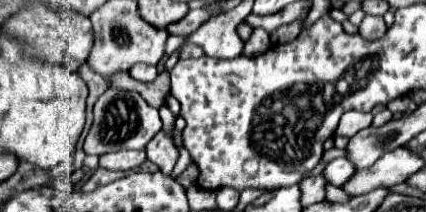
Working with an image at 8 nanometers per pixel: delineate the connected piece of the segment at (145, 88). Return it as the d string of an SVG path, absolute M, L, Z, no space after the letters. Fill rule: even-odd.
M161 71L157 75L157 79L151 83L139 83L131 75L117 75L119 89L121 89L121 83L125 83L125 79L129 79L129 83L133 85L133 91L137 91L151 107L155 107L155 109L163 107L165 95L169 93L169 71Z

